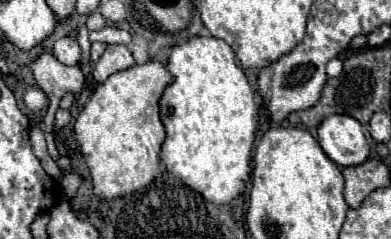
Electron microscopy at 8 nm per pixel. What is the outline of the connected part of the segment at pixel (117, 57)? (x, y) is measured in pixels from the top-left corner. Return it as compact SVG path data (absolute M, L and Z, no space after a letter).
M114 44L114 46L108 46L104 50L104 54L98 58L98 62L94 64L94 70L92 70L92 76L94 80L100 84L104 82L110 74L114 72L120 72L120 70L126 70L134 66L134 58L130 54L130 50L122 44Z

